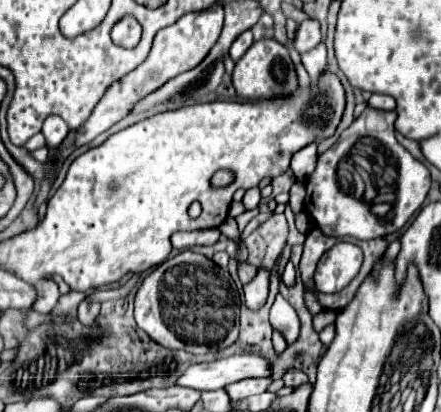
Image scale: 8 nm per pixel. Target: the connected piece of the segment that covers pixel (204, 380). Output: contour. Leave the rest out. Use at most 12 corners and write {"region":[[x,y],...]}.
{"region":[[233,355],[191,365],[177,381],[197,391],[269,377],[259,355]]}

